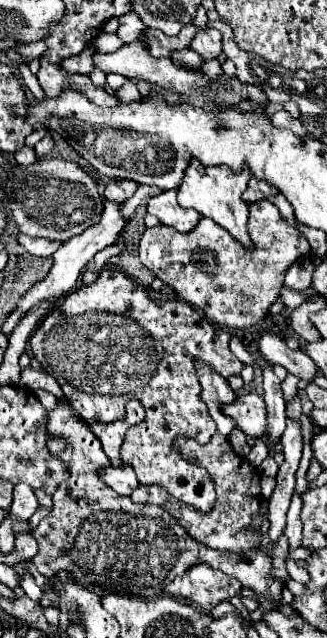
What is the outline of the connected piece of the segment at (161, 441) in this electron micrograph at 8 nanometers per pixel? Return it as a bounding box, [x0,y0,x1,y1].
[30,269,242,511]

